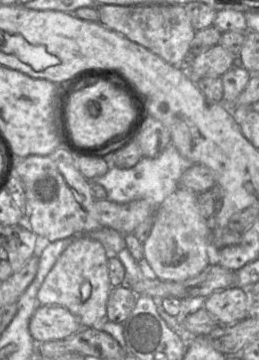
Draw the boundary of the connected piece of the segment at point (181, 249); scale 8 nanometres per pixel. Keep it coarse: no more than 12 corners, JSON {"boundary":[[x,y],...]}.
{"boundary":[[177,188],[157,207],[143,255],[160,280],[213,262],[198,194]]}

